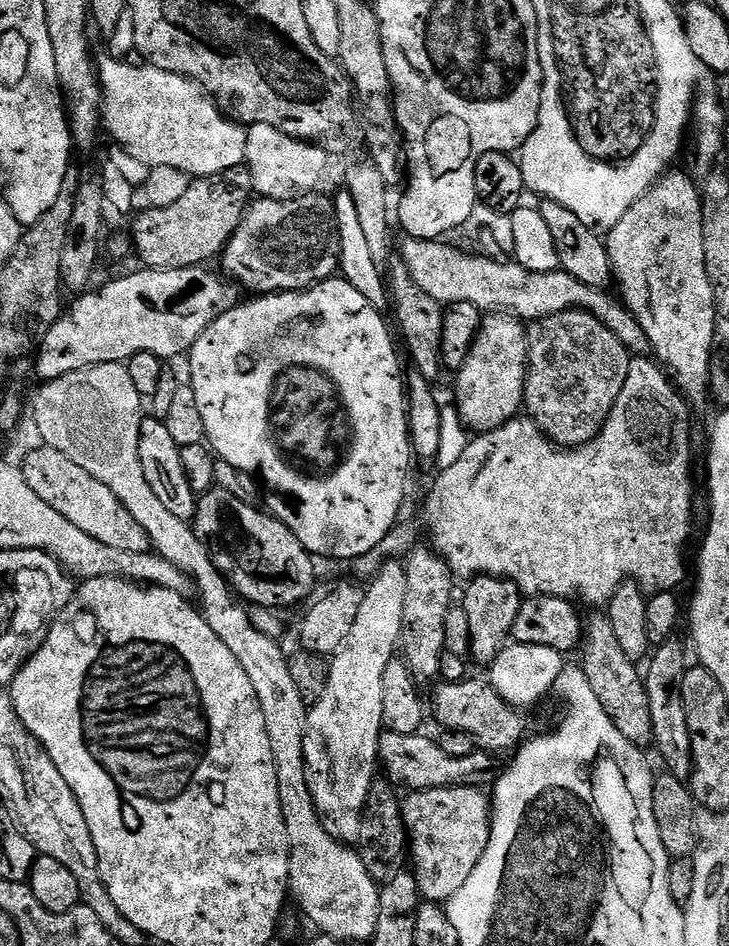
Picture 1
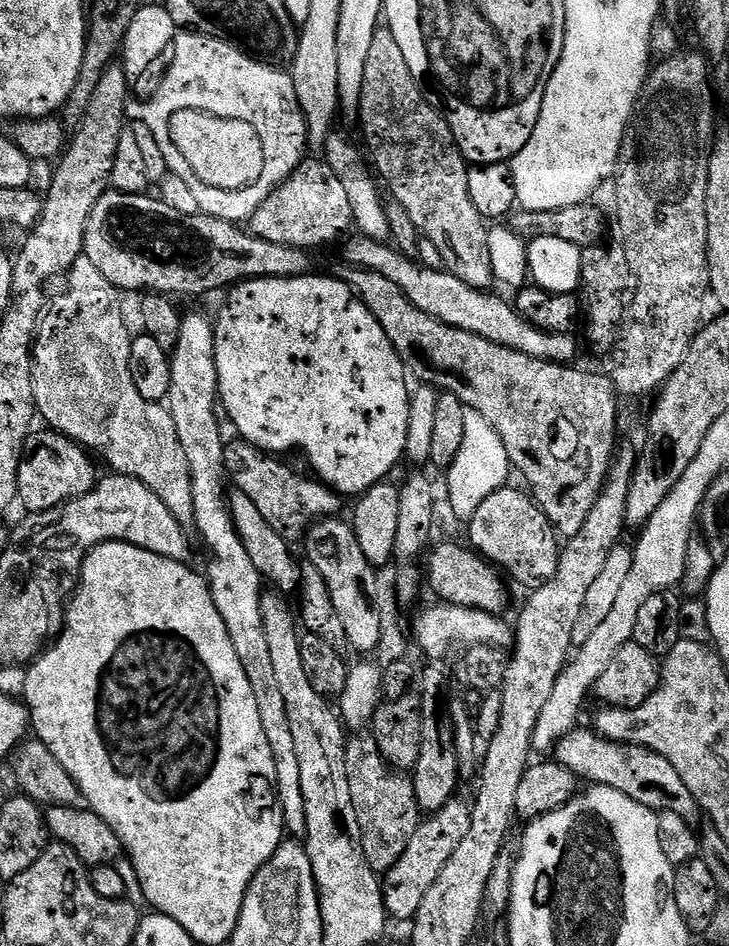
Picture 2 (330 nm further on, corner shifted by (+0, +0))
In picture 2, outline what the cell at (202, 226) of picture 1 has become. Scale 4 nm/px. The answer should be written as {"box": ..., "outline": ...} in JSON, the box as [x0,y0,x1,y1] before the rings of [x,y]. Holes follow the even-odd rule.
{"box":[250,158,353,250],"outline":[[[323,158],[305,159],[292,175],[285,178],[284,183],[273,190],[270,198],[258,206],[250,221],[250,230],[258,238],[287,248],[305,250],[320,248],[335,240],[343,241],[353,228],[346,189],[338,179],[338,174],[330,170]]]}

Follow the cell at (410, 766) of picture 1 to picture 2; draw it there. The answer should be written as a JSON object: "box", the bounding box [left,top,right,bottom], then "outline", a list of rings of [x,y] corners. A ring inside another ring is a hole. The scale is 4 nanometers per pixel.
{"box":[554,726,701,825],"outline":[[[577,726],[570,734],[566,734],[566,738],[557,742],[554,749],[555,763],[570,769],[581,781],[589,780],[589,785],[618,790],[626,794],[626,798],[634,798],[634,802],[657,814],[678,814],[678,818],[690,825],[695,825],[696,819],[701,819],[700,803],[694,794],[690,794],[686,782],[682,782],[682,774],[678,774],[678,770],[674,770],[674,766],[670,766],[662,754],[637,744],[619,744],[607,740],[599,732],[588,728]]]}

